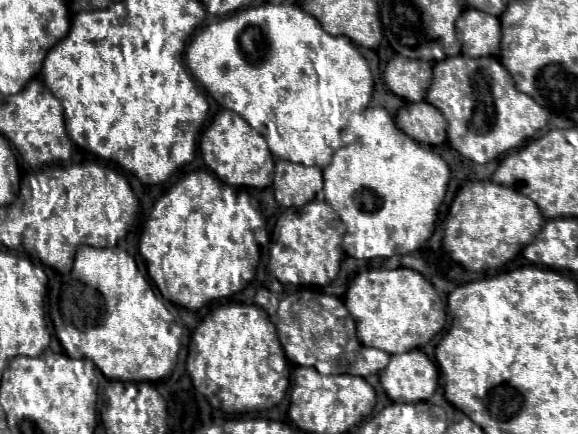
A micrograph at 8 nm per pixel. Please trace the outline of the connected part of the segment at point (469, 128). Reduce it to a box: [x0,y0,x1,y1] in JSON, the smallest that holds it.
[426,56,548,164]

